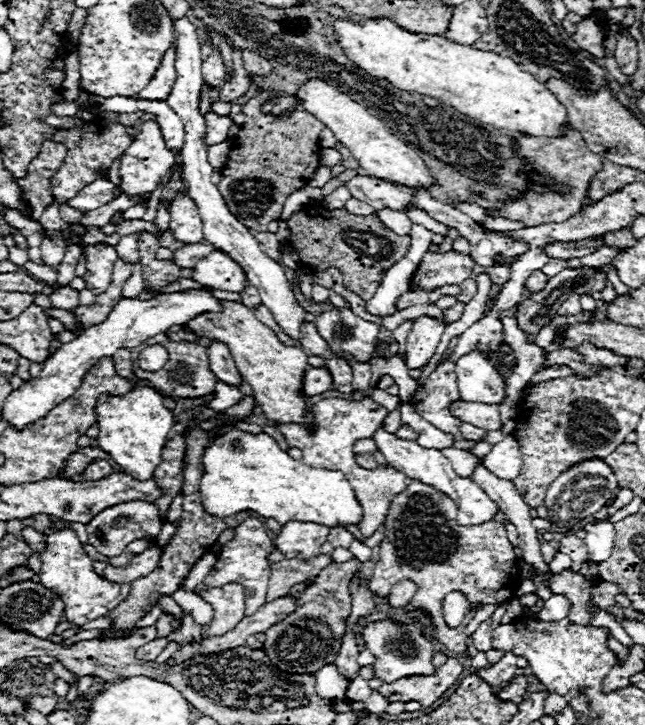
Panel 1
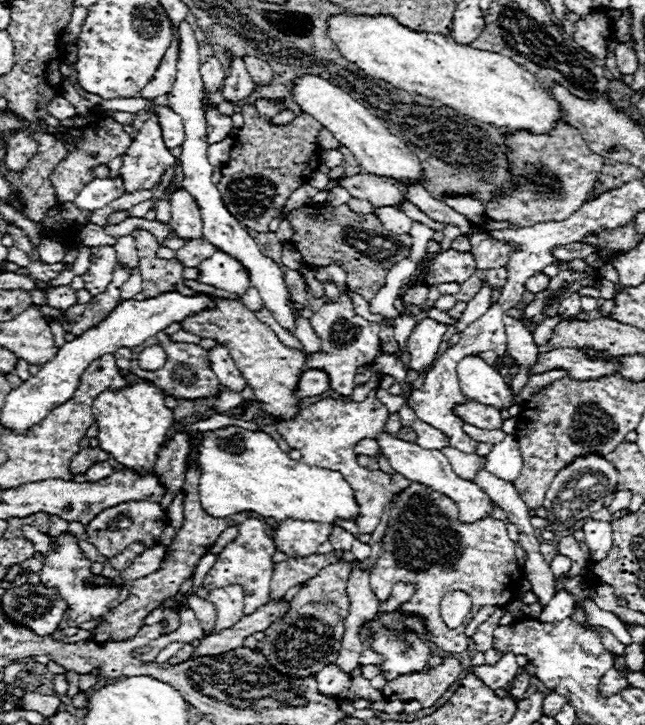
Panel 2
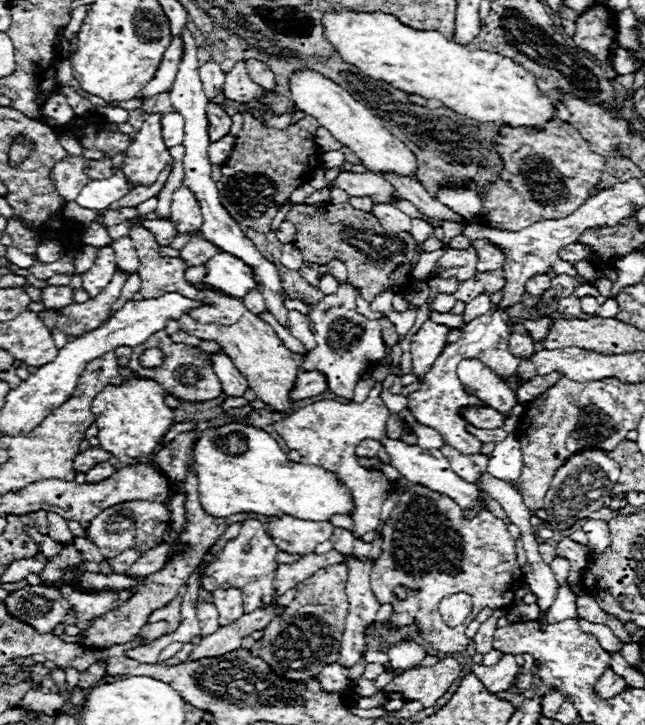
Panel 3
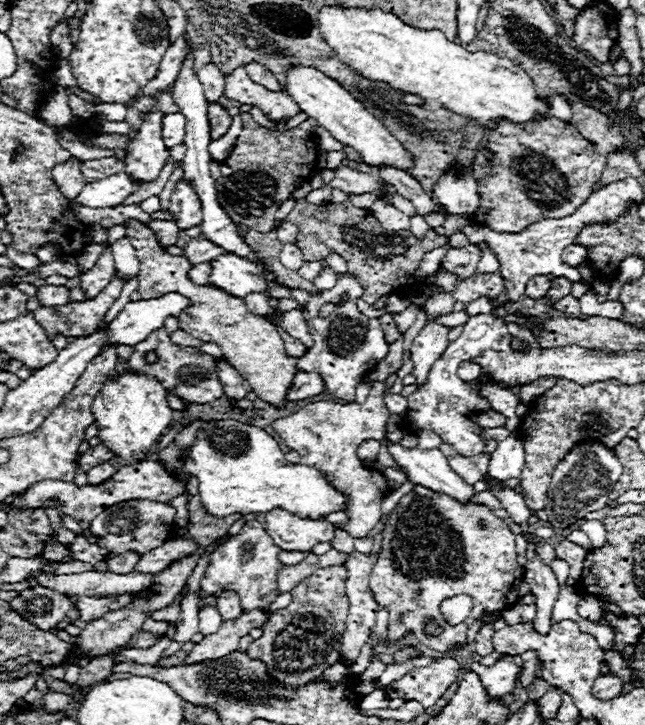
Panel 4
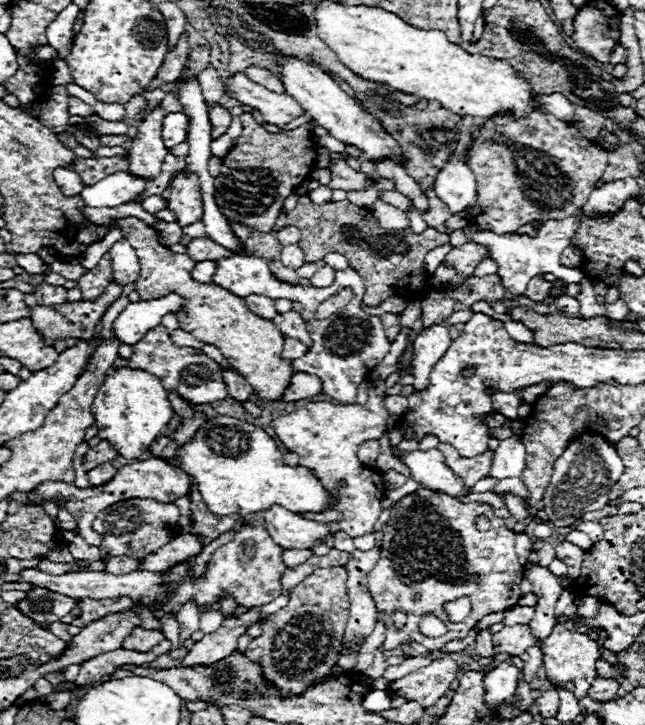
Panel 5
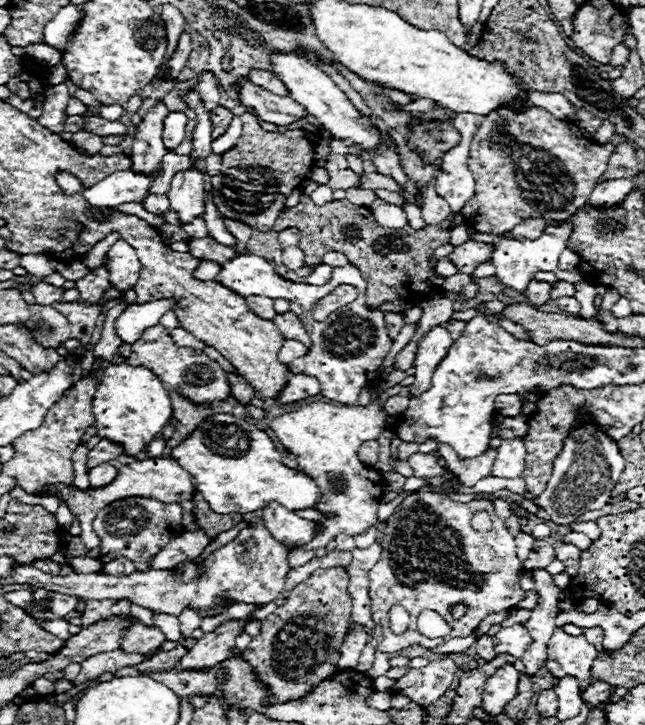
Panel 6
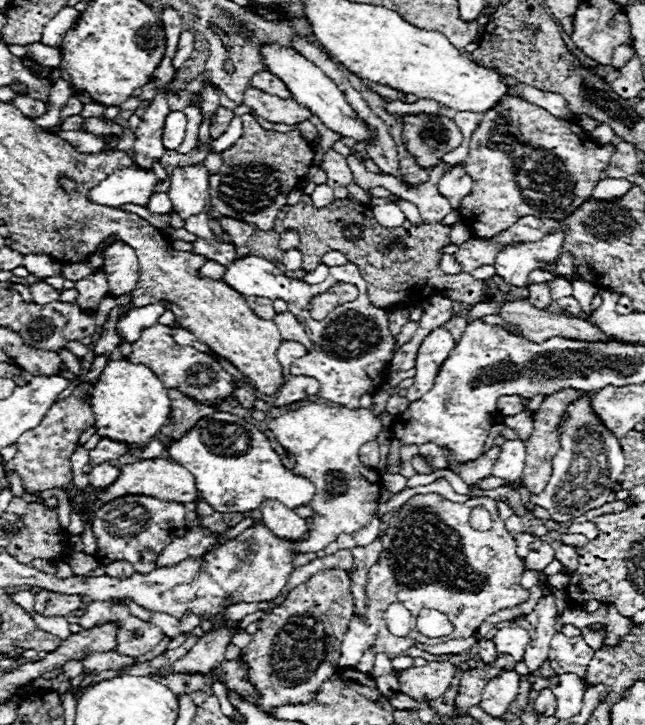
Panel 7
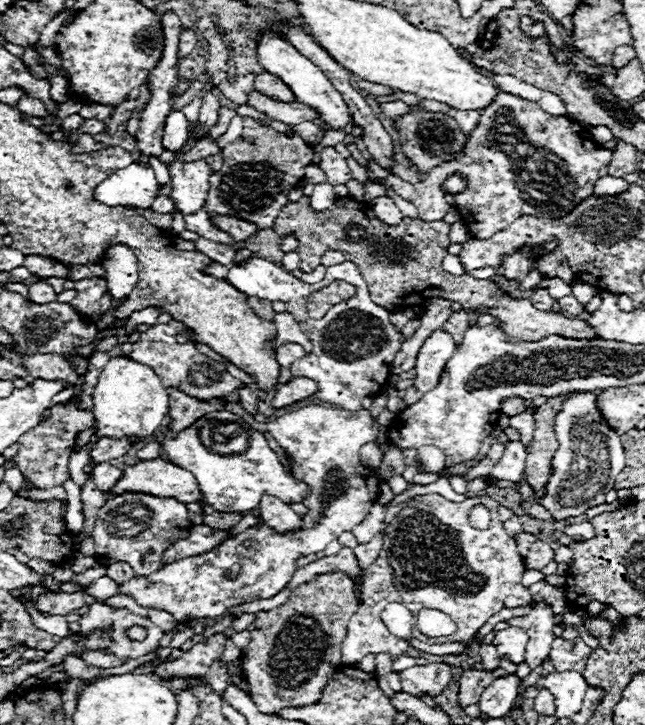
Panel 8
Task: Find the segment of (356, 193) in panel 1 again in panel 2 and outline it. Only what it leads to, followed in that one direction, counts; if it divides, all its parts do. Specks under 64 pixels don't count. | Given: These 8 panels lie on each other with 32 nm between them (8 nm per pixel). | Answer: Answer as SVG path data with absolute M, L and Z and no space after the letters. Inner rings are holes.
M356 174L352 178L342 180L340 186L346 188L350 192L350 196L368 200L374 208L380 208L380 206L400 208L402 202L406 202L406 196L402 194L402 190L398 186L394 186L386 178L378 178L378 176L370 176L370 174Z

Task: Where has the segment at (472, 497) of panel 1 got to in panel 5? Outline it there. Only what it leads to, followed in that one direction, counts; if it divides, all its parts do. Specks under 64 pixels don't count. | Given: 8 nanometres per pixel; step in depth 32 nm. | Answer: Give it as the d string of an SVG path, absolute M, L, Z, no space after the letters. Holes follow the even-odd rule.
M396 446L396 448L392 448L392 454L410 468L410 478L420 482L424 488L444 492L454 498L468 494L468 486L462 482L462 478L458 478L448 468L440 450L436 450L436 448L428 450L428 452L414 450L414 452L402 454L402 450Z

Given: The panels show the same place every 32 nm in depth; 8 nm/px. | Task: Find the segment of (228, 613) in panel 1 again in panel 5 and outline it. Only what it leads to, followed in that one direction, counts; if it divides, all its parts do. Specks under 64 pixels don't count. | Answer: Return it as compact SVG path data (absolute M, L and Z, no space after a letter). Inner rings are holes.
M226 594L226 596L222 596L220 600L218 600L218 610L226 616L226 618L232 618L234 616L234 610L238 608L238 602L236 602L236 598L234 596L230 596L230 594Z

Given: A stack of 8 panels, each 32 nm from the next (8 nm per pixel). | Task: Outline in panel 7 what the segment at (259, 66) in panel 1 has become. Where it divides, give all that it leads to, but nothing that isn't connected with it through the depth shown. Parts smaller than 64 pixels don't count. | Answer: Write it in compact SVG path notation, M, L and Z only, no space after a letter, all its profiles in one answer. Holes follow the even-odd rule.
M256 72L252 76L252 84L256 88L262 88L264 92L270 92L270 94L276 94L276 96L282 96L282 98L290 98L290 90L282 84L282 80L278 76L274 76L272 72Z

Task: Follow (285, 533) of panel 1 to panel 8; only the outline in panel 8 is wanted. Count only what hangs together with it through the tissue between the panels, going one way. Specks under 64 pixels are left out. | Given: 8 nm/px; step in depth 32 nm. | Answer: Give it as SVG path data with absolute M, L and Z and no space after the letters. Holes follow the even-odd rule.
M262 496L260 514L262 514L262 522L278 534L294 532L294 530L302 528L300 516L290 506L282 504L282 500L278 500L274 496Z

